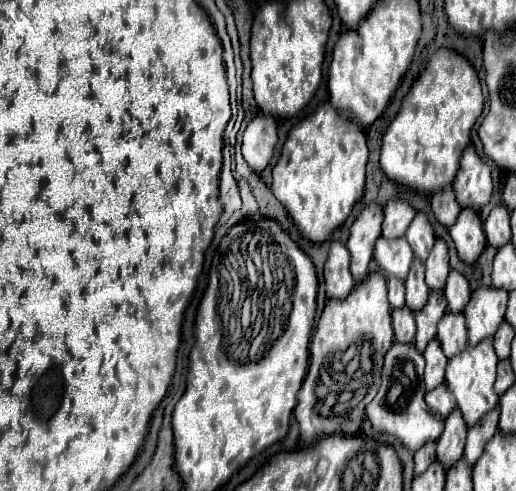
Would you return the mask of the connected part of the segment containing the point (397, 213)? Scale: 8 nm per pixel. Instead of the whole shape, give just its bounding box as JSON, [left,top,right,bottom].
[383,198,415,238]

